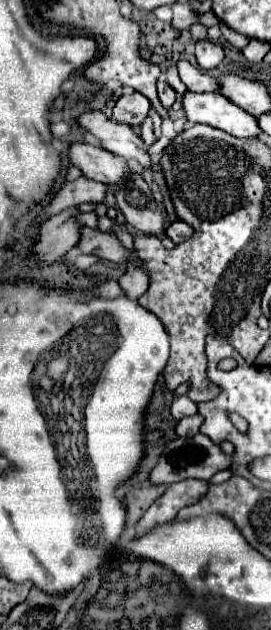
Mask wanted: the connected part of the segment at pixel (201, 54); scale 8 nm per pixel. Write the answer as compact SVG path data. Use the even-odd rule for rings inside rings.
M198 41L196 43L196 59L198 59L198 65L202 69L214 69L218 67L218 63L224 59L224 51L220 45L212 43L212 41Z

